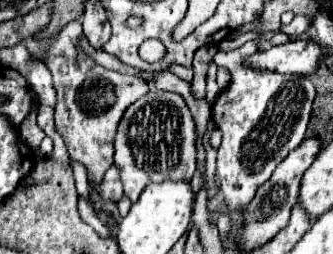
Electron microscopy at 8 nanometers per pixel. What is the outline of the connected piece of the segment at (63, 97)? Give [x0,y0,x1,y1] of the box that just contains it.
[24,20,148,232]

